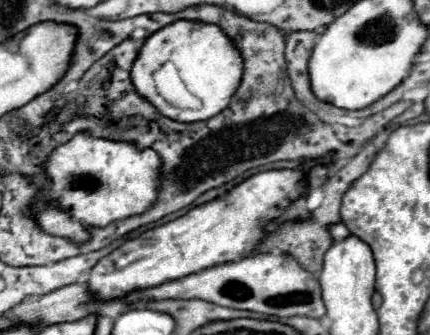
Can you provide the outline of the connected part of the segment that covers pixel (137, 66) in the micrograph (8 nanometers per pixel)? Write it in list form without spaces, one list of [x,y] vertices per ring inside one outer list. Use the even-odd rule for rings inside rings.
[[[179,20],[175,24],[165,26],[163,30],[151,34],[143,48],[139,50],[133,68],[131,68],[131,82],[139,96],[143,96],[147,102],[151,102],[163,116],[177,120],[177,122],[199,122],[213,118],[221,110],[227,108],[231,96],[235,94],[235,88],[239,86],[243,74],[243,58],[239,56],[239,50],[227,36],[223,36],[221,28],[215,28],[215,24],[199,24],[191,20]],[[165,62],[173,62],[179,70],[179,76],[183,78],[187,90],[201,100],[199,110],[181,110],[171,104],[167,104],[161,94],[157,92],[153,84],[153,72],[161,68]]]

